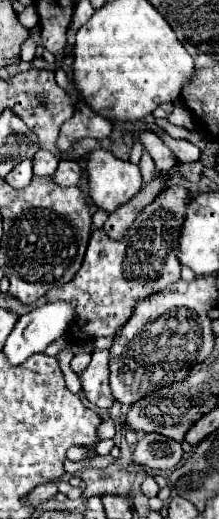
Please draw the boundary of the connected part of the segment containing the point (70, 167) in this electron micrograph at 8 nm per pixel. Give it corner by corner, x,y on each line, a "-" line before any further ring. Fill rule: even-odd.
62,161
52,179
60,187
72,187
72,185
78,185
80,175
82,175
82,171
76,161

